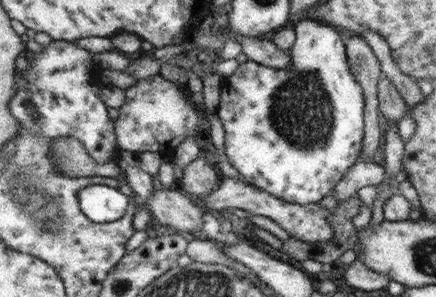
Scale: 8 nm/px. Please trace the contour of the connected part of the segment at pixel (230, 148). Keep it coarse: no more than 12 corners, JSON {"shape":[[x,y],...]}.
{"shape":[[293,25],[289,67],[248,59],[216,113],[252,185],[300,205],[360,155],[340,35]]}

